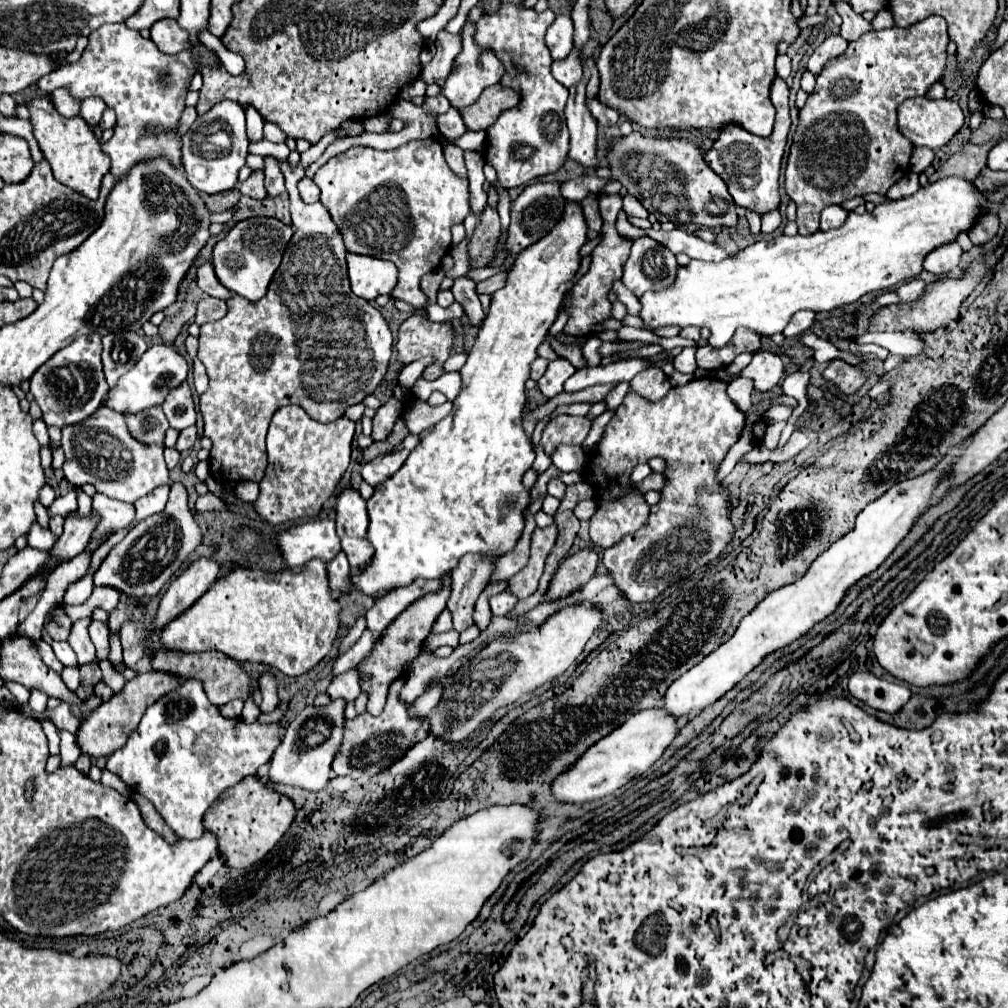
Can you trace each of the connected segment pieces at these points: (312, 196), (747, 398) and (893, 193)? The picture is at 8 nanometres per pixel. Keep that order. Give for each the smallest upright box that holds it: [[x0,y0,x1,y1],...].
[[299,178,319,204],[727,378,753,414],[885,172,919,200]]

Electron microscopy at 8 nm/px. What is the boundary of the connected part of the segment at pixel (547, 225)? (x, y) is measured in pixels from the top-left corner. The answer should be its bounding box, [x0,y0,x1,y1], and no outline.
[505,182,563,256]

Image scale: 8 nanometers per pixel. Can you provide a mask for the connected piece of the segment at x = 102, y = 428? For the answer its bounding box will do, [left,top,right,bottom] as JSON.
[61,406,169,504]

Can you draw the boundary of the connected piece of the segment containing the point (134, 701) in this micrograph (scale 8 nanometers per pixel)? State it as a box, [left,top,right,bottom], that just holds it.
[77,672,181,758]

